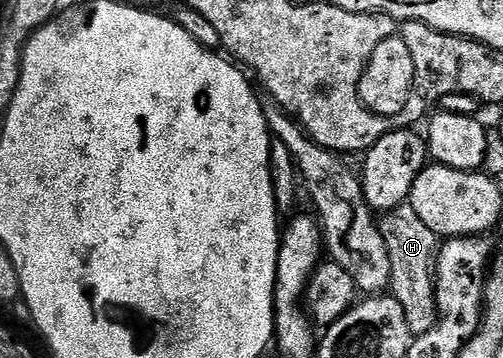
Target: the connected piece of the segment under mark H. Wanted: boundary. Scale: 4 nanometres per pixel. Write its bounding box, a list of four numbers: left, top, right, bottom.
[380,202,441,335]

